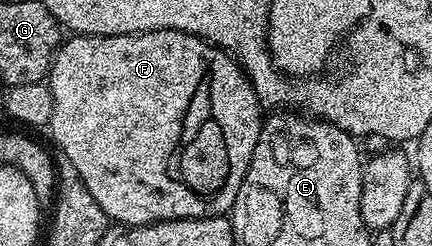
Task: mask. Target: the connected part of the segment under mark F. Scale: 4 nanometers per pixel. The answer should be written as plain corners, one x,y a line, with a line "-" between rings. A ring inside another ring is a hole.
179,30
136,32
134,36
73,34
58,47
57,53
53,56
47,83
53,99
47,132
53,135
54,142
61,147
60,155
71,158
71,166
75,166
75,170
79,170
79,178
83,178
83,186
91,190
91,198
99,202
99,206
110,221
121,226
136,226
160,224
163,220
201,220
204,216
226,215
232,209
235,198
239,194
239,186
249,169
255,142
259,142
263,123
263,105
258,100
248,76
245,75
244,68
224,48
216,48
208,40
200,40
198,36

